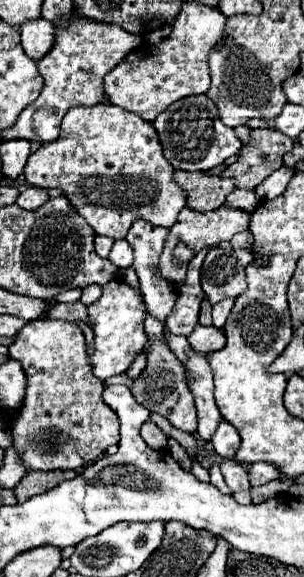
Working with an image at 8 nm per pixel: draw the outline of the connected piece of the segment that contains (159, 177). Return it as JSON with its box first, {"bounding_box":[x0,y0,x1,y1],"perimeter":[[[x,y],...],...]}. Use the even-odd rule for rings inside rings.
{"bounding_box":[23,103,187,239],"perimeter":[[[103,103],[69,109],[59,137],[31,153],[23,169],[29,185],[65,191],[69,203],[95,233],[111,239],[125,239],[135,219],[173,227],[177,213],[187,203],[187,195],[175,183],[173,173],[175,169],[163,157],[155,127],[137,113]]]}

